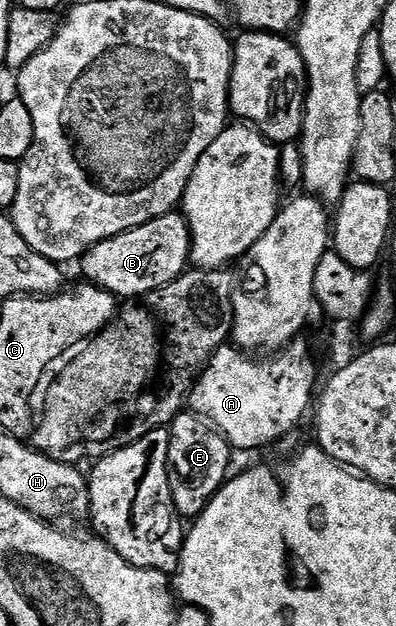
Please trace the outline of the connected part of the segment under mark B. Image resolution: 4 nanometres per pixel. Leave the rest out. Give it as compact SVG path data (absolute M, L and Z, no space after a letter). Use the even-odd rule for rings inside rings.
M181 213L161 215L136 229L100 241L95 247L87 249L80 260L81 278L85 282L103 287L126 301L176 281L189 263L190 227Z

